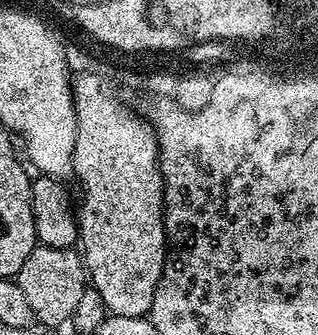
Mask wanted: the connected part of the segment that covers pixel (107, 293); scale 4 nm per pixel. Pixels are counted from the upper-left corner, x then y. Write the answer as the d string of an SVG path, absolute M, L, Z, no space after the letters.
M89 71L72 82L77 110L77 138L73 163L76 180L97 181L79 201L79 249L83 254L88 280L99 291L106 310L115 317L145 317L156 297L157 284L165 269L167 242L163 193L149 185L121 185L112 189L105 181L162 180L157 134L136 121L124 100L116 99L116 90L107 87Z

